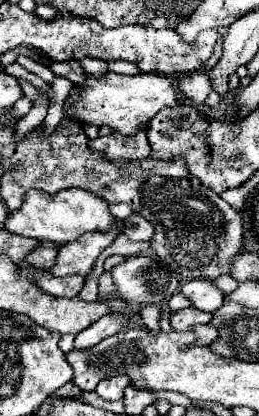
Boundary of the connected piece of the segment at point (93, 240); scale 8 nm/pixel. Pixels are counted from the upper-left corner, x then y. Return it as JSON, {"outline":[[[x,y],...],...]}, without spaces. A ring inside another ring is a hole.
{"outline":[[[117,220],[117,226],[107,232],[91,232],[83,234],[77,242],[69,242],[59,250],[57,264],[49,272],[53,276],[83,276],[87,278],[93,272],[93,266],[99,254],[121,234],[123,220]]]}

